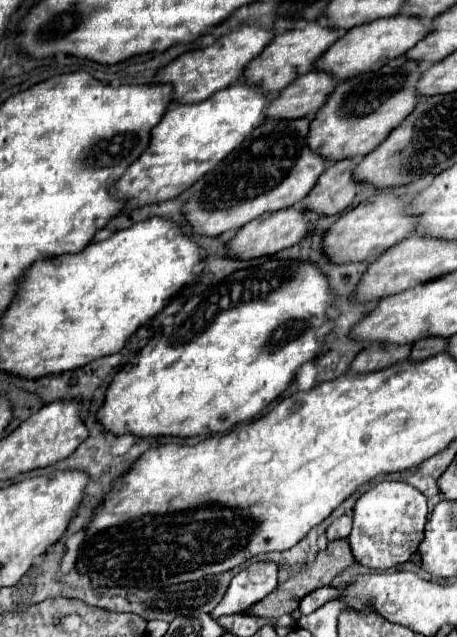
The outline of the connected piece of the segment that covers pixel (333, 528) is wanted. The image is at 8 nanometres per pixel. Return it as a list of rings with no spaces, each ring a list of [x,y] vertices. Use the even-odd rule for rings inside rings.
[[[342,515],[340,519],[336,519],[336,521],[328,527],[326,535],[328,535],[328,541],[336,541],[336,539],[344,539],[344,537],[348,537],[350,531],[352,531],[352,517]]]

